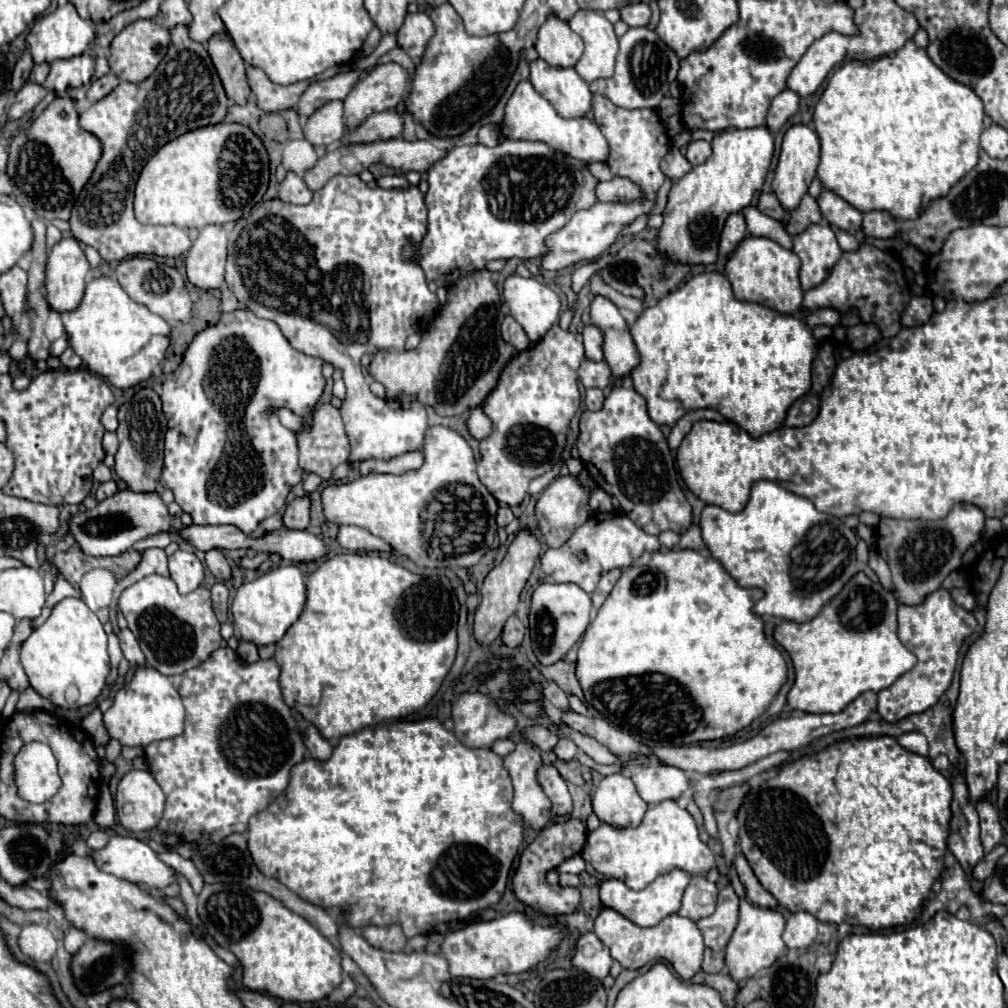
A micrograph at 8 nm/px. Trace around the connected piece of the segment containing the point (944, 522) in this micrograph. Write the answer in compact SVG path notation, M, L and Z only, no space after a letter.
M955 504L955 508L947 514L947 518L941 518L941 520L897 520L897 518L887 518L887 516L881 518L881 522L879 522L879 526L877 526L877 552L879 552L881 558L889 564L889 570L891 570L891 574L893 574L893 586L895 586L895 590L893 590L891 594L895 596L895 600L897 600L899 604L903 604L903 606L917 606L917 604L923 604L925 598L927 598L931 592L935 592L935 590L941 588L943 580L945 580L953 570L961 568L963 554L981 538L983 524L985 524L985 514L983 514L977 506L973 506L973 504Z

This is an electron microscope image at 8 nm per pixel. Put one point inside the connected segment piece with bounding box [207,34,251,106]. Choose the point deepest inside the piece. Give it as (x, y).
(228, 62)

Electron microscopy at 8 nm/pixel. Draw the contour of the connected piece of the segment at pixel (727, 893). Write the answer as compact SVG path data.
M731 884L723 886L719 892L719 900L717 900L717 908L711 916L701 918L697 922L705 946L711 948L715 954L721 954L733 934L733 930L737 928L739 922L739 898L733 890Z

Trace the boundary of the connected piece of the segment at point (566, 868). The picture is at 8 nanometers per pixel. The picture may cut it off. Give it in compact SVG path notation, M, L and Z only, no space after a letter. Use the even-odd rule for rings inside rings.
M577 854L577 856L573 856L573 858L569 858L569 860L565 860L559 868L557 868L557 872L559 874L563 874L563 872L571 872L571 874L581 874L585 870L585 862L583 862L583 858Z

